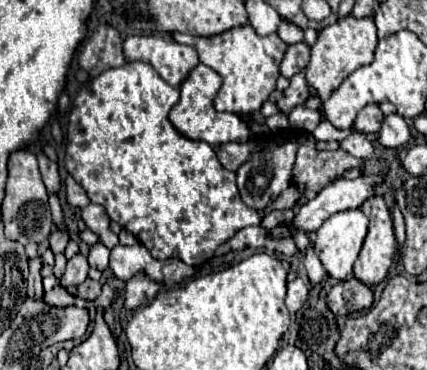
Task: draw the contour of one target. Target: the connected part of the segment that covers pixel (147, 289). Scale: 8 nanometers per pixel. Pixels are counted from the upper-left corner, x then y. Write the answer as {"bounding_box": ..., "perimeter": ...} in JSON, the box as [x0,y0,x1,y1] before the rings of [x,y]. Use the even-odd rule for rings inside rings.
{"bounding_box":[124,274,160,310],"perimeter":[[[146,274],[134,276],[130,282],[126,282],[126,300],[124,300],[124,306],[128,310],[134,310],[134,308],[140,308],[140,306],[152,302],[156,298],[158,288],[160,288],[160,284],[152,282]]]}

